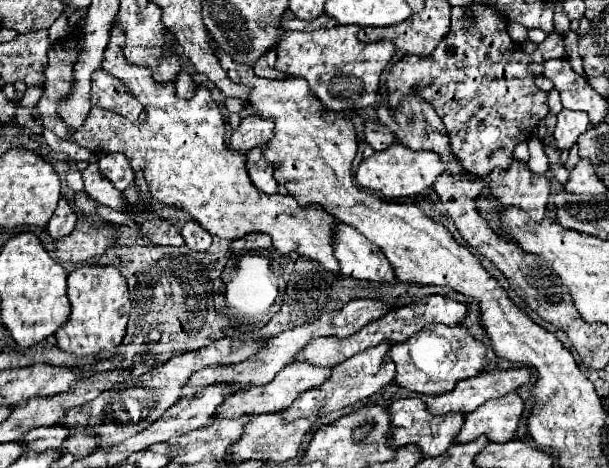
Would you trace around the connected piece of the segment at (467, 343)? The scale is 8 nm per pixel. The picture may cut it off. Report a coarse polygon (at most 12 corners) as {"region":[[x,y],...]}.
{"region":[[465,326],[393,344],[395,382],[443,394],[481,374],[487,346]]}

